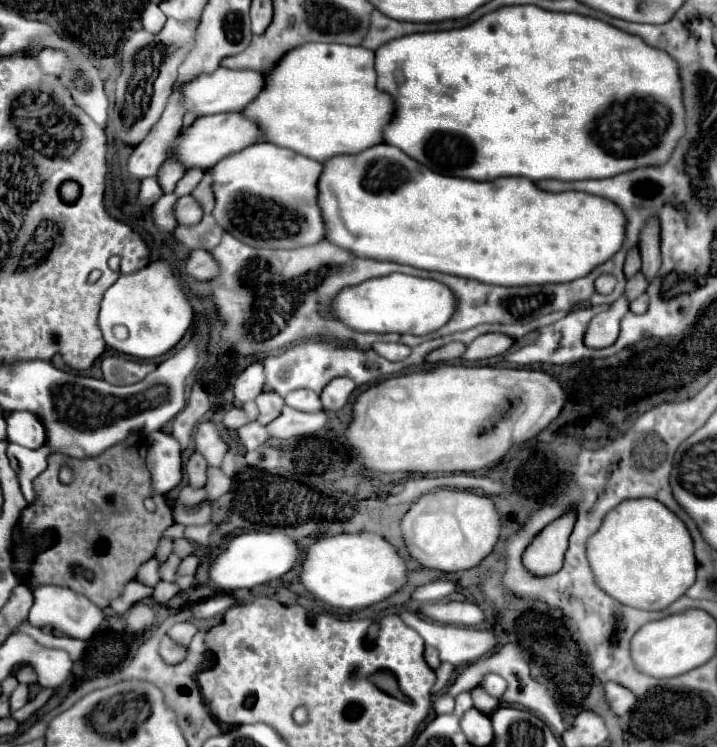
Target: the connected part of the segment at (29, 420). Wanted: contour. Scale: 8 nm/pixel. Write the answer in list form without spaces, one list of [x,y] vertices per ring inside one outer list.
[[[13,412],[7,416],[7,440],[25,448],[39,448],[45,442],[45,428],[31,412]]]

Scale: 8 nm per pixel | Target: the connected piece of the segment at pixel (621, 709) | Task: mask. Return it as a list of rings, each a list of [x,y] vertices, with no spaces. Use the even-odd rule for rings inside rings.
[[[615,682],[605,684],[605,700],[617,716],[623,716],[625,712],[629,712],[629,708],[635,704],[635,696],[627,688],[623,688]]]

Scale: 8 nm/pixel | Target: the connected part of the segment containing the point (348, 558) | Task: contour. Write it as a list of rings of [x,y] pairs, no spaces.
[[[371,532],[335,534],[321,538],[309,546],[299,580],[317,600],[325,604],[359,610],[397,592],[405,584],[405,572],[407,568],[401,556],[381,536]]]

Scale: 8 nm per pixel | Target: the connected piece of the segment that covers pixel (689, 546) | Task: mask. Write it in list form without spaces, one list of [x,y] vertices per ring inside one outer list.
[[[653,498],[623,500],[619,506],[609,510],[599,530],[587,540],[587,560],[595,576],[595,584],[605,594],[625,606],[639,610],[663,610],[671,602],[681,598],[685,590],[695,582],[695,556],[691,534],[671,510],[667,510],[661,502]]]

